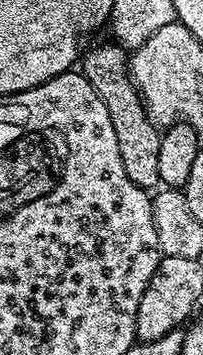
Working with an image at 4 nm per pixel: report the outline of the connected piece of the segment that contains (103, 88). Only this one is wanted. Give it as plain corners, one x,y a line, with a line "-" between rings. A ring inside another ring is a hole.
109,42
102,43
99,47
91,46
81,56
80,74
93,85
96,93
100,93
100,101
108,105
108,113
112,117
112,129
116,129
116,145
120,145
120,161
124,161
124,173
132,177
137,187
154,189
160,183
159,158
162,131
155,127
146,114
146,104
142,102
142,94
139,93
134,78
130,75
127,49
119,46
117,42

